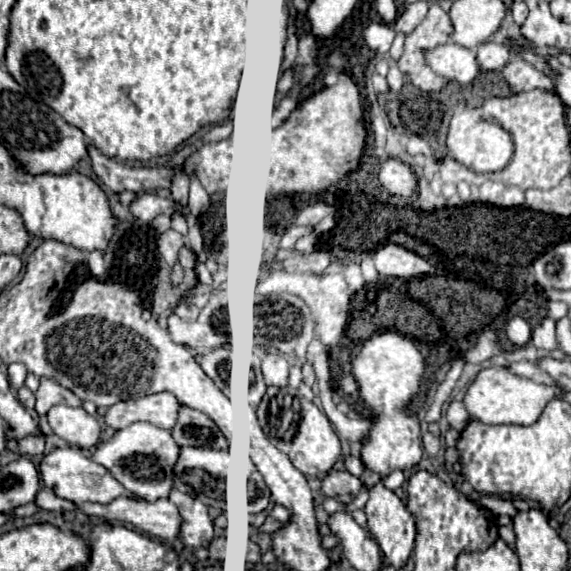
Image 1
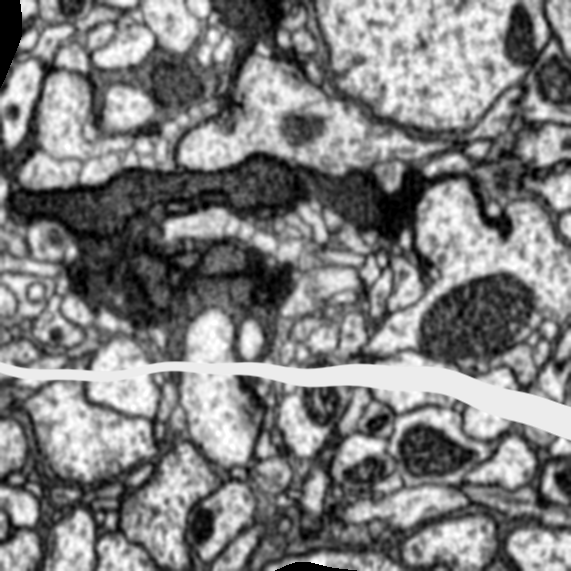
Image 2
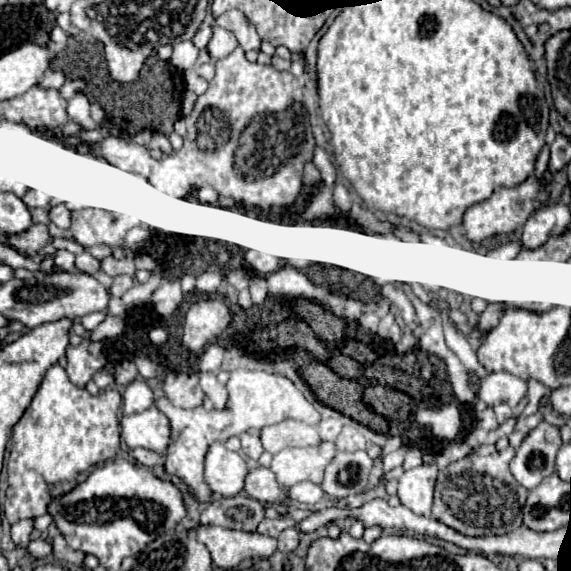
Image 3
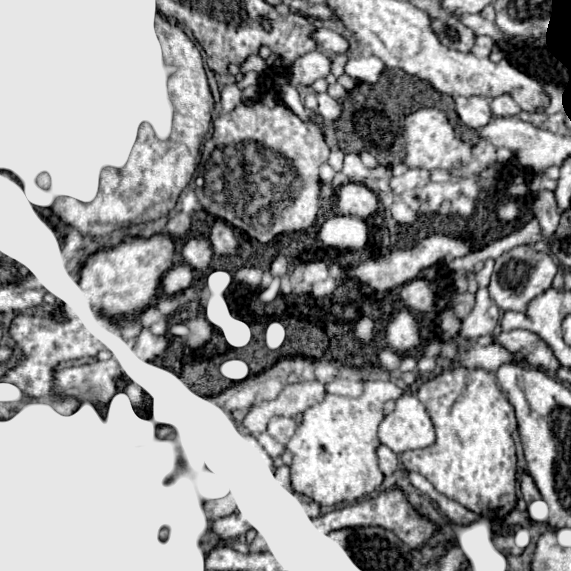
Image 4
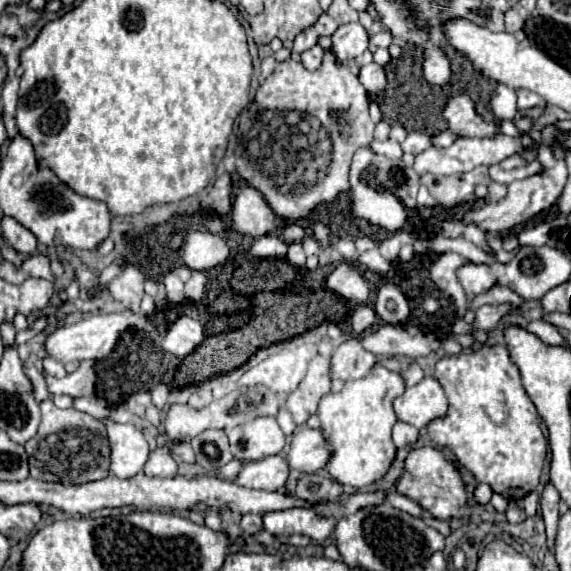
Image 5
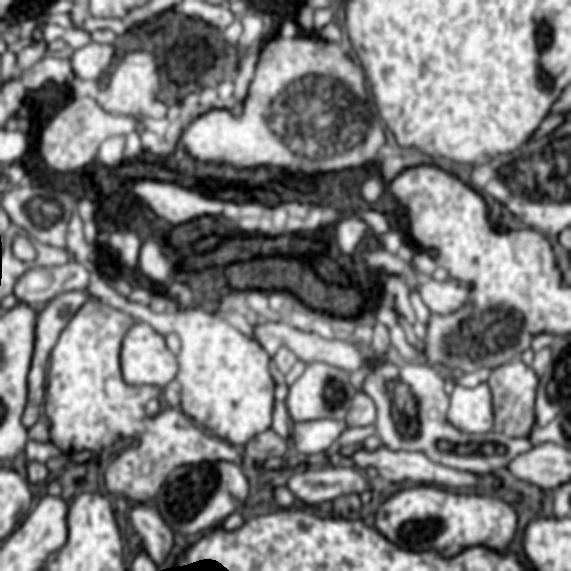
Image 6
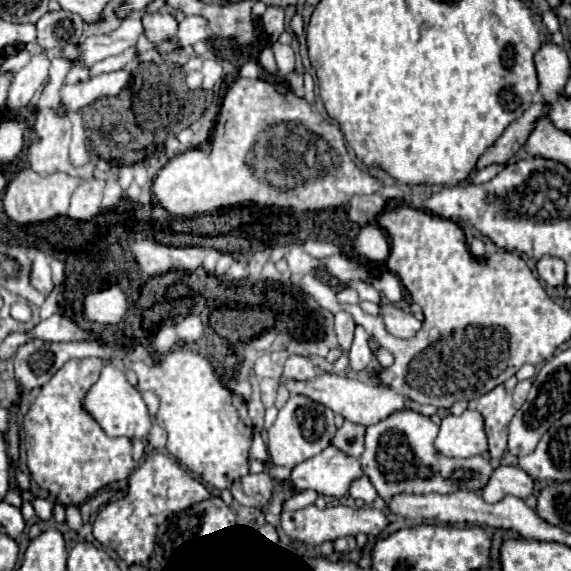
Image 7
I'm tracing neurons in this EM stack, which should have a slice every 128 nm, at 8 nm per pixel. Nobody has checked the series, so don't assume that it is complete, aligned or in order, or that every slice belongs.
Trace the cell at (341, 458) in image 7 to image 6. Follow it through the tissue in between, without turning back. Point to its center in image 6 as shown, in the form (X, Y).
(317, 436)

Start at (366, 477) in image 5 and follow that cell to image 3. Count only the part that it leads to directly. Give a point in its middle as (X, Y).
(257, 399)

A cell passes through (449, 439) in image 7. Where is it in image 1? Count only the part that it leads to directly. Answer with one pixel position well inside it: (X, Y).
(71, 424)

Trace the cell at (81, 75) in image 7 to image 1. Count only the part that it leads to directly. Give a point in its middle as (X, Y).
(492, 57)

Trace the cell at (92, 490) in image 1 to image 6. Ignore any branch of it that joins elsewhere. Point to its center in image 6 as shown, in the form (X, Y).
(547, 468)

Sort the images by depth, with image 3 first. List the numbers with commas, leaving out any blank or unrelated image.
3, 5, 4, 6, 7, 2, 1

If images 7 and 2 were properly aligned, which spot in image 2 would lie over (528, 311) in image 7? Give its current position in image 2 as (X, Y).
(548, 267)

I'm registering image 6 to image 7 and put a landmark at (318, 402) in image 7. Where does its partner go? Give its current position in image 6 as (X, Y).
(336, 364)

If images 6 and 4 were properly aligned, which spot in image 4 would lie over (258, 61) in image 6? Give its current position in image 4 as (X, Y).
(303, 133)

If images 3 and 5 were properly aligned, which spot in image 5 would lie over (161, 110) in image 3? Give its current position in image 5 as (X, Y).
(398, 112)

